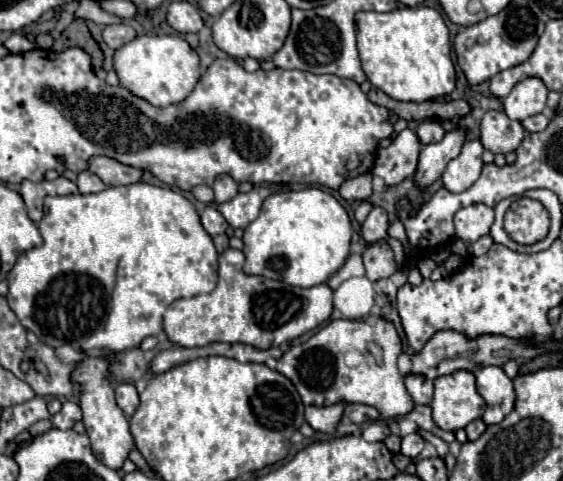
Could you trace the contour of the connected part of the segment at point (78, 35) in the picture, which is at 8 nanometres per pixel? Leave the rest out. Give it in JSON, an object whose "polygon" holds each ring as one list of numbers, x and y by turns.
{"polygon":[[76,18,56,40,54,40,54,46,52,50,54,52,62,52,66,48,72,48,72,46,78,46,82,48,84,52,90,54,92,58,92,68,98,70,102,68,102,52,98,48,98,44,92,40,88,28,86,28,86,22,82,18]]}

